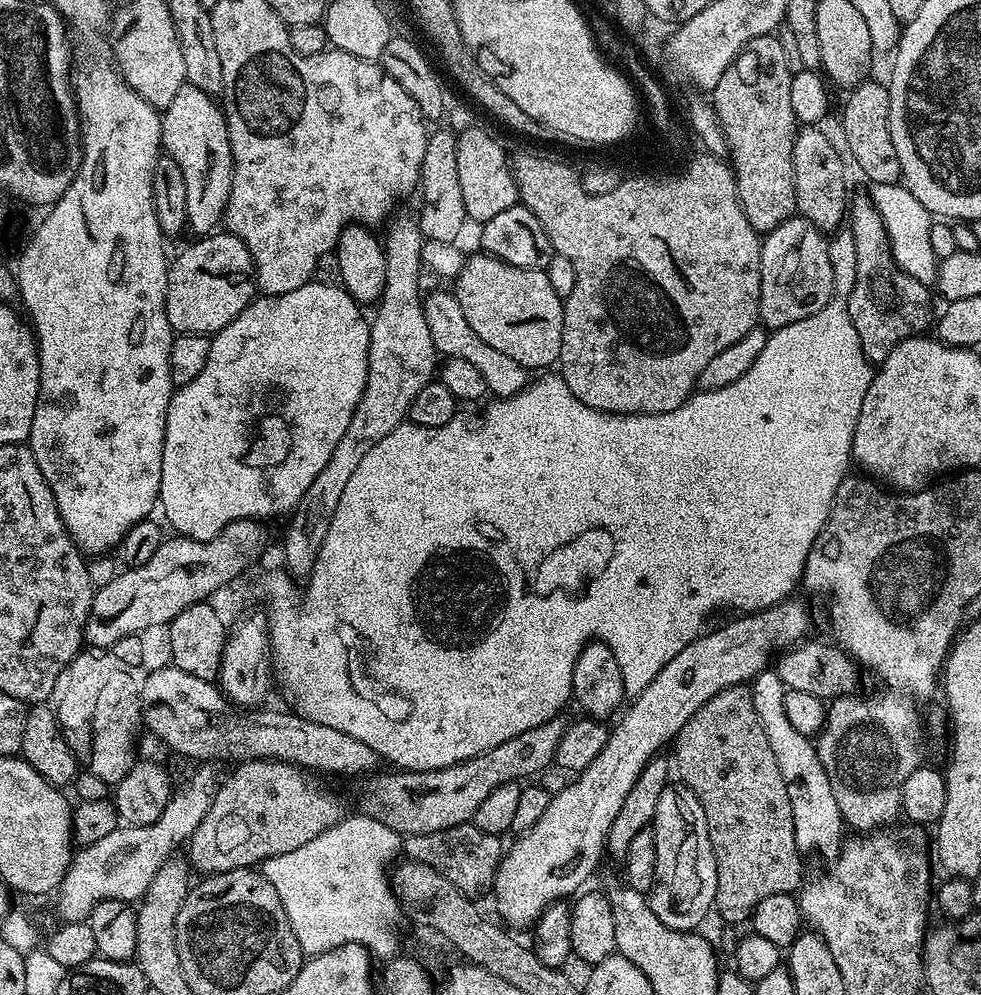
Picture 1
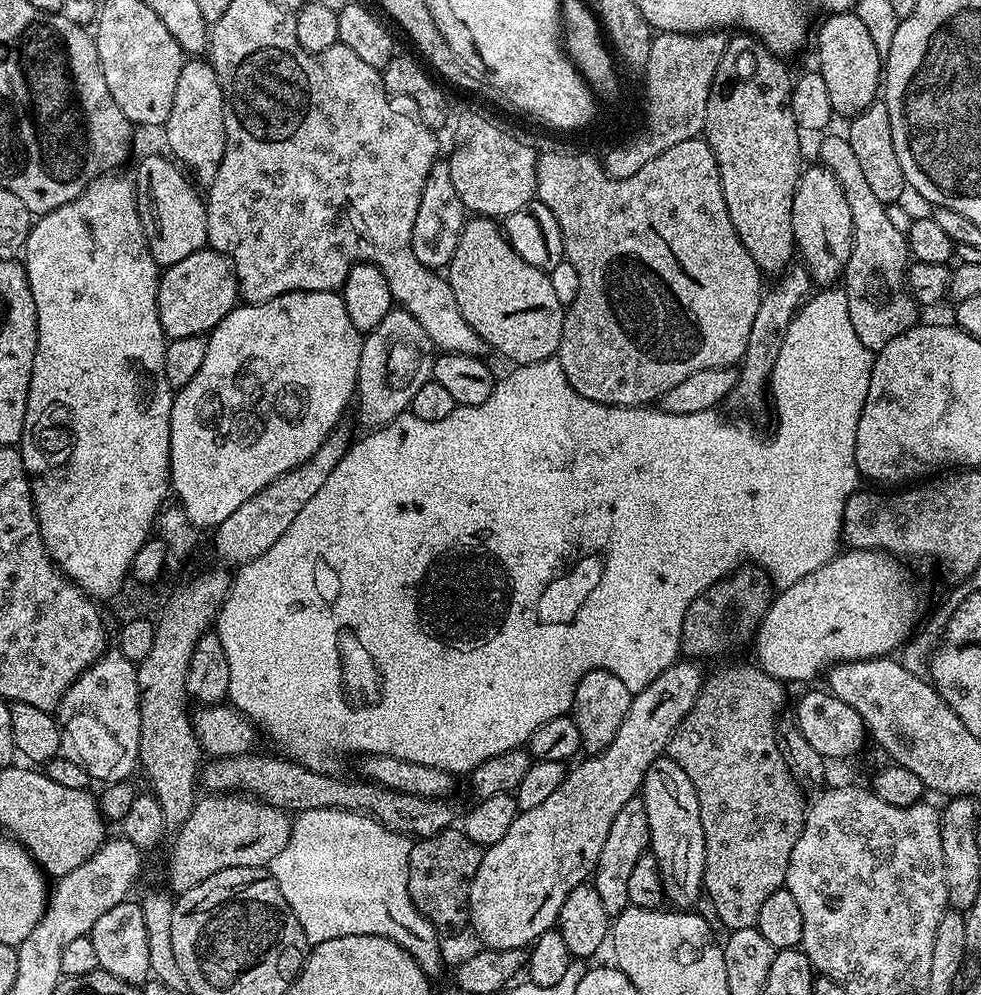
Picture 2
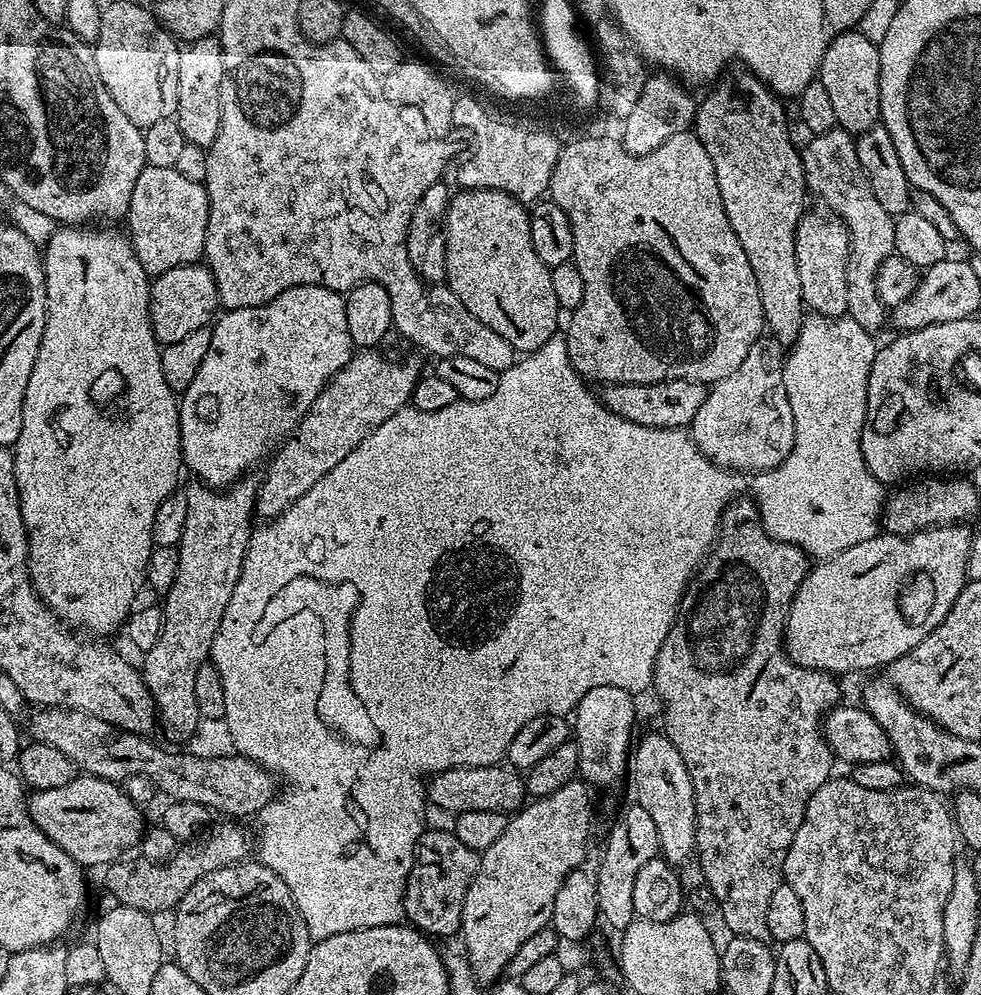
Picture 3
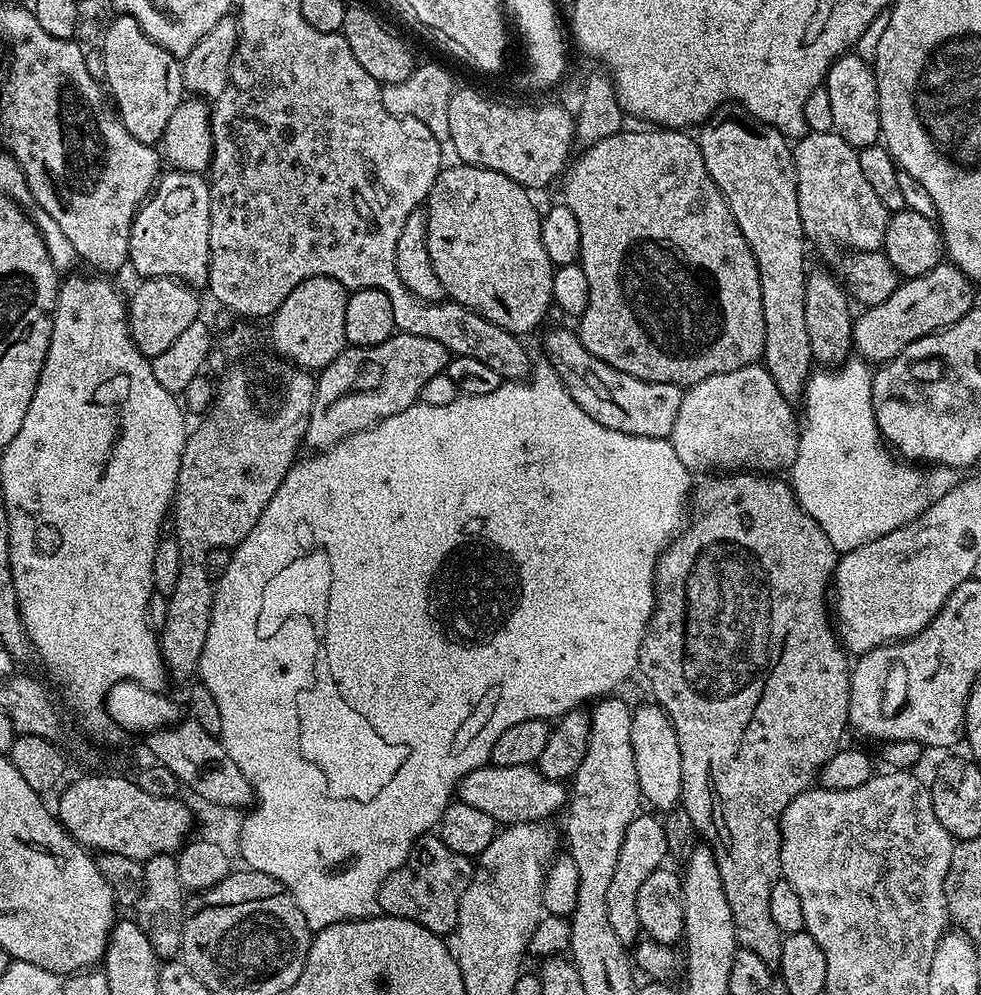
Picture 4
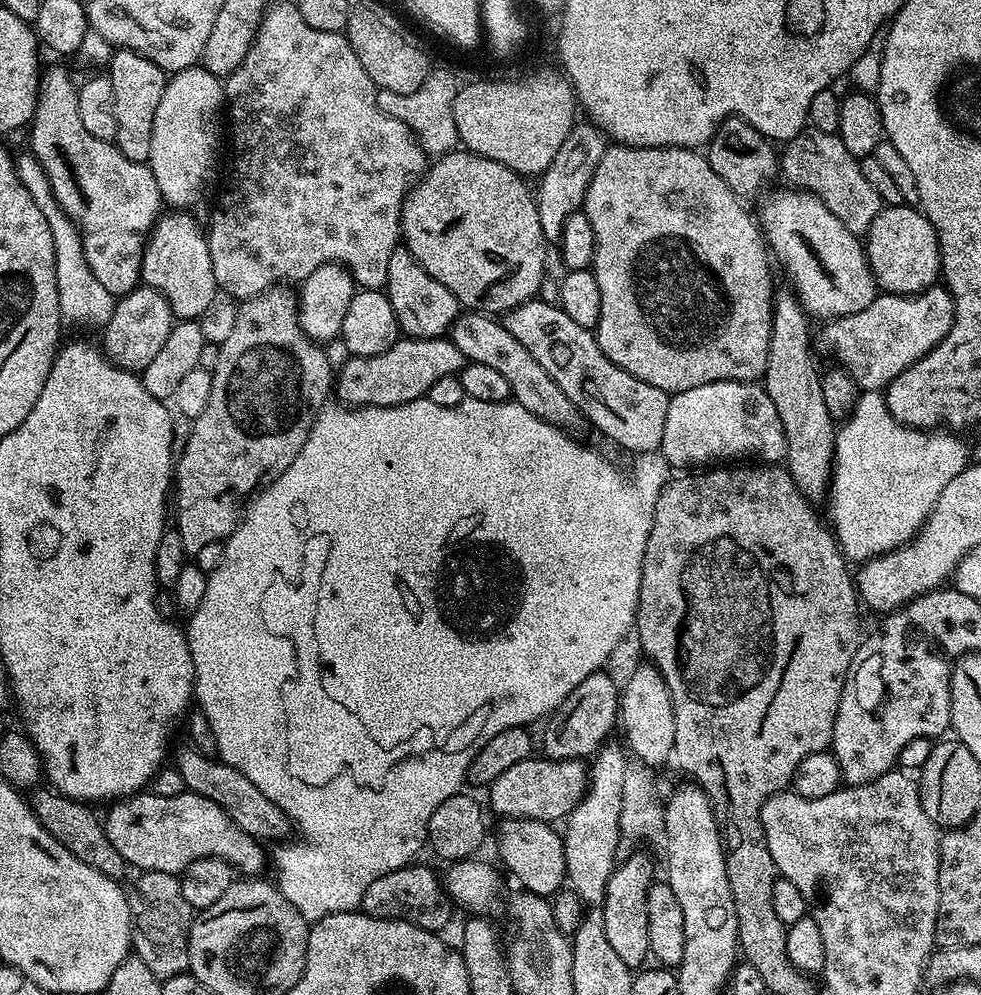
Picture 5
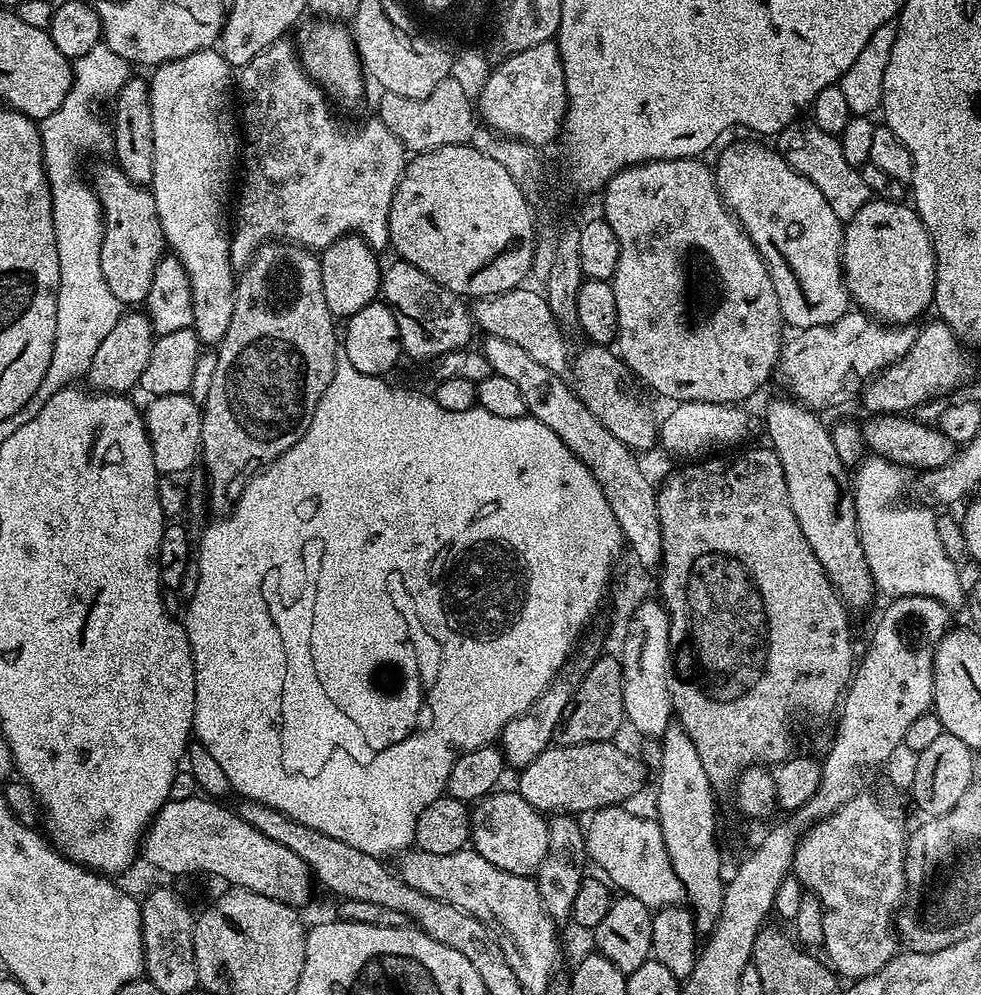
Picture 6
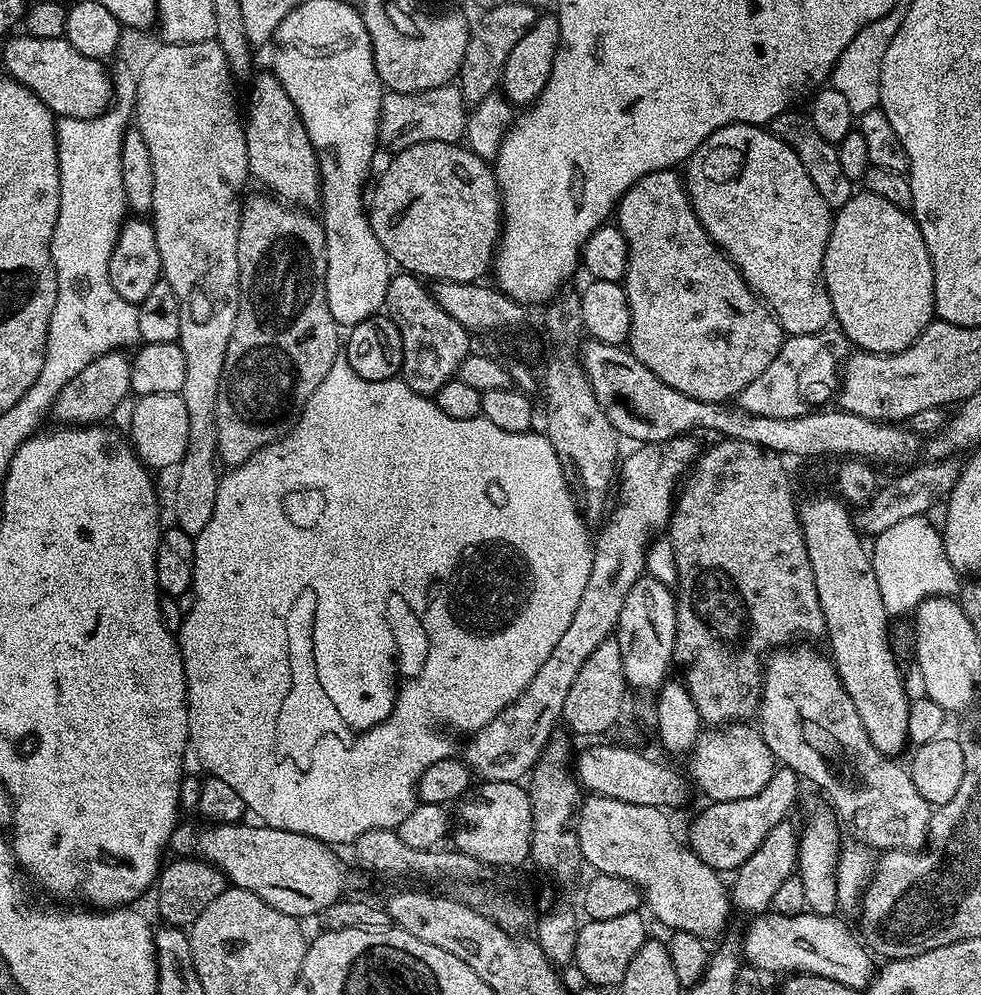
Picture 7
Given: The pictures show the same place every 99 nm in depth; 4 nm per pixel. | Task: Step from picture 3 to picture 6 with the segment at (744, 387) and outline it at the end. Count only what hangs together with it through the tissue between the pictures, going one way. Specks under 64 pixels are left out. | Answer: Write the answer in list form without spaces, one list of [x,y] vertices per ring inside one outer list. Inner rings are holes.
[[[685,400],[677,403],[668,417],[658,424],[658,444],[672,456],[688,456],[684,458],[708,458],[721,450],[728,450],[748,432],[748,416],[743,407],[735,404],[715,404],[714,402],[698,402]]]

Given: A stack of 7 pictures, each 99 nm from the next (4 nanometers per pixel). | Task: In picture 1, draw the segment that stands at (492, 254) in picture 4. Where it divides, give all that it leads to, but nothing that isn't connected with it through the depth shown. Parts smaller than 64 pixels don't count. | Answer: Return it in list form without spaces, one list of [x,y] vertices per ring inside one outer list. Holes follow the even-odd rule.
[[[479,254],[469,255],[465,259],[460,273],[455,276],[454,295],[462,306],[462,314],[466,314],[466,322],[470,322],[470,330],[494,346],[501,354],[514,358],[523,368],[529,370],[548,370],[557,363],[562,350],[562,326],[564,325],[564,302],[561,296],[554,294],[554,286],[550,286],[547,271],[539,268],[515,268],[502,262],[496,256]]]

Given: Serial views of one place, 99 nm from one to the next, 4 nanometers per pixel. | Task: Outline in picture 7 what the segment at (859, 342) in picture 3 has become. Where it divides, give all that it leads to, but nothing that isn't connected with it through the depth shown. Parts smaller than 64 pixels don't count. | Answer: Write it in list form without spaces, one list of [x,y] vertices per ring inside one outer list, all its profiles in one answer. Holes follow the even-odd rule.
[[[927,515],[906,518],[906,522],[898,522],[898,526],[875,537],[876,549],[873,547],[870,555],[889,617],[904,616],[907,612],[909,615],[924,600],[932,596],[951,597],[962,587],[955,566],[946,558],[941,529],[928,519]]]

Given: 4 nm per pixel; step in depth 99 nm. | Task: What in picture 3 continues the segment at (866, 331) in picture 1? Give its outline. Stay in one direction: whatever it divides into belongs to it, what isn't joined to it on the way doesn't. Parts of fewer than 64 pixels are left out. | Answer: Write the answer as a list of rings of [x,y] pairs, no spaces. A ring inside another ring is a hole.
[[[837,126],[829,132],[817,132],[811,137],[808,145],[803,145],[804,183],[807,191],[821,200],[825,209],[831,210],[844,221],[851,236],[849,242],[848,269],[846,282],[849,283],[847,315],[858,326],[873,334],[886,324],[886,309],[878,298],[876,275],[878,266],[886,262],[886,258],[896,251],[894,246],[895,219],[874,198],[874,190],[870,190],[868,180],[864,176],[862,166],[858,166],[856,141],[853,133],[845,132]]]

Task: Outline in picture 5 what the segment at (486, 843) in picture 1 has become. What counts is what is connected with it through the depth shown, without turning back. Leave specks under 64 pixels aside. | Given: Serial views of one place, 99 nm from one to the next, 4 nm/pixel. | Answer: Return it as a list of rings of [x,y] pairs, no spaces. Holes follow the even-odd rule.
[[[413,862],[404,868],[374,878],[361,896],[359,911],[379,920],[404,920],[408,924],[417,924],[427,932],[443,933],[443,928],[452,920],[452,898],[448,895],[441,877],[435,876],[426,865],[420,863]]]

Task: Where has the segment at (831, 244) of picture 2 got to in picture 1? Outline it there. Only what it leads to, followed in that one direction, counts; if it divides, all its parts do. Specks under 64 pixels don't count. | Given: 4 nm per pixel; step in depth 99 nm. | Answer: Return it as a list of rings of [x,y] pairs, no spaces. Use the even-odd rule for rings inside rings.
[[[803,125],[797,131],[791,156],[791,161],[794,162],[795,204],[796,212],[805,220],[810,221],[823,232],[832,232],[840,226],[838,224],[843,218],[845,221],[850,191],[848,192],[846,188],[846,174],[842,158],[831,140],[821,130],[821,127],[815,125]]]

